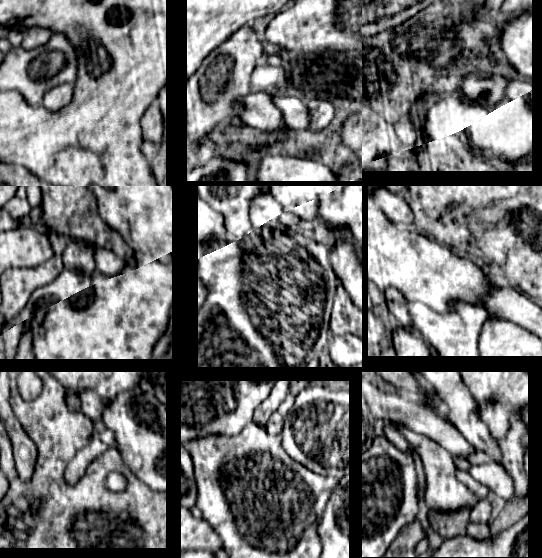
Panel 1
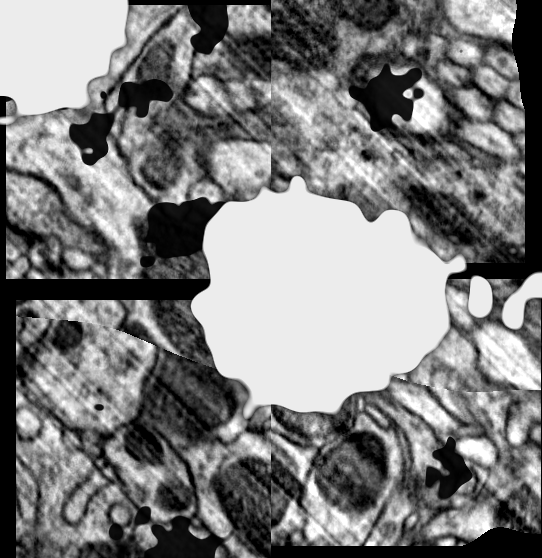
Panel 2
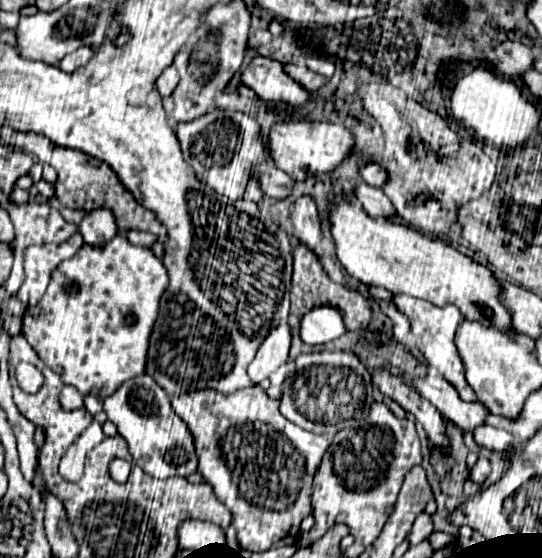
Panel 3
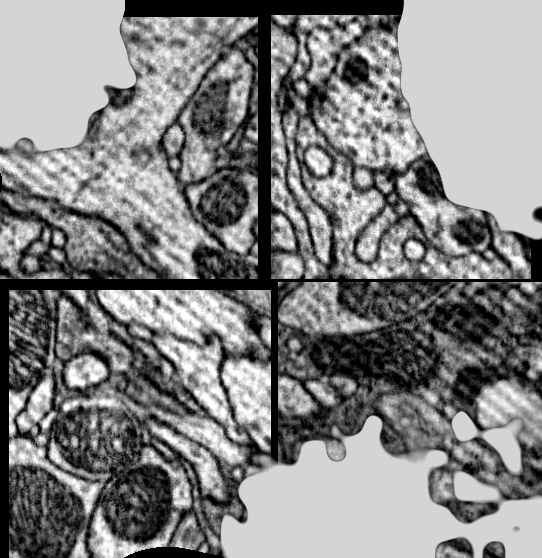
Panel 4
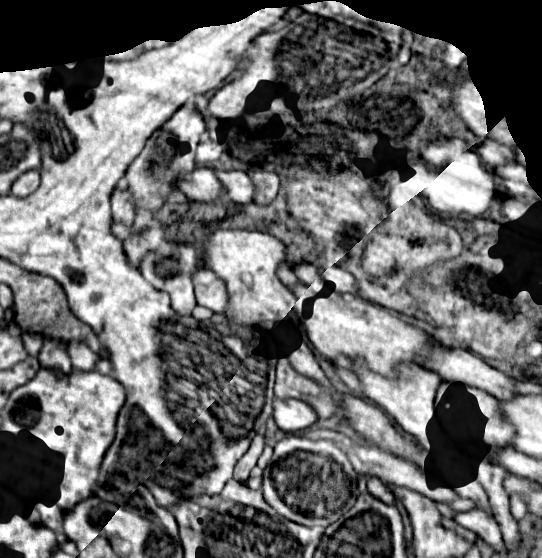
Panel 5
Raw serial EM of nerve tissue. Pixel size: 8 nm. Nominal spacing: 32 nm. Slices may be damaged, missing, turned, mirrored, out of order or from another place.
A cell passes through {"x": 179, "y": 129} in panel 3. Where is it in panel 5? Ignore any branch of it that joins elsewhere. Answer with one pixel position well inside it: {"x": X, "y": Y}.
{"x": 171, "y": 269}

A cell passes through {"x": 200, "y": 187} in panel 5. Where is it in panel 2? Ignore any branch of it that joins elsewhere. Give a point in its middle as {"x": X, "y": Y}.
{"x": 205, "y": 95}

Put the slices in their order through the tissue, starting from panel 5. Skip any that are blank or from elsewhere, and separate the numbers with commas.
5, 1, 2, 4, 3

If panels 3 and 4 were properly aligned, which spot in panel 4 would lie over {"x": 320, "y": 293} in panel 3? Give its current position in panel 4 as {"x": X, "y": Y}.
{"x": 84, "y": 338}

